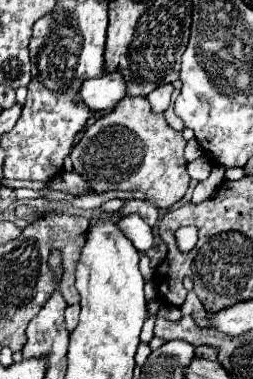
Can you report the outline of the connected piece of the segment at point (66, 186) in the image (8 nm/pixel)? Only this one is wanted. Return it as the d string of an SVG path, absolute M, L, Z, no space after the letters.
M63 172L62 174L55 176L50 182L47 182L47 186L55 191L61 191L71 194L72 196L83 196L86 190L94 191L90 188L90 185L76 172Z

